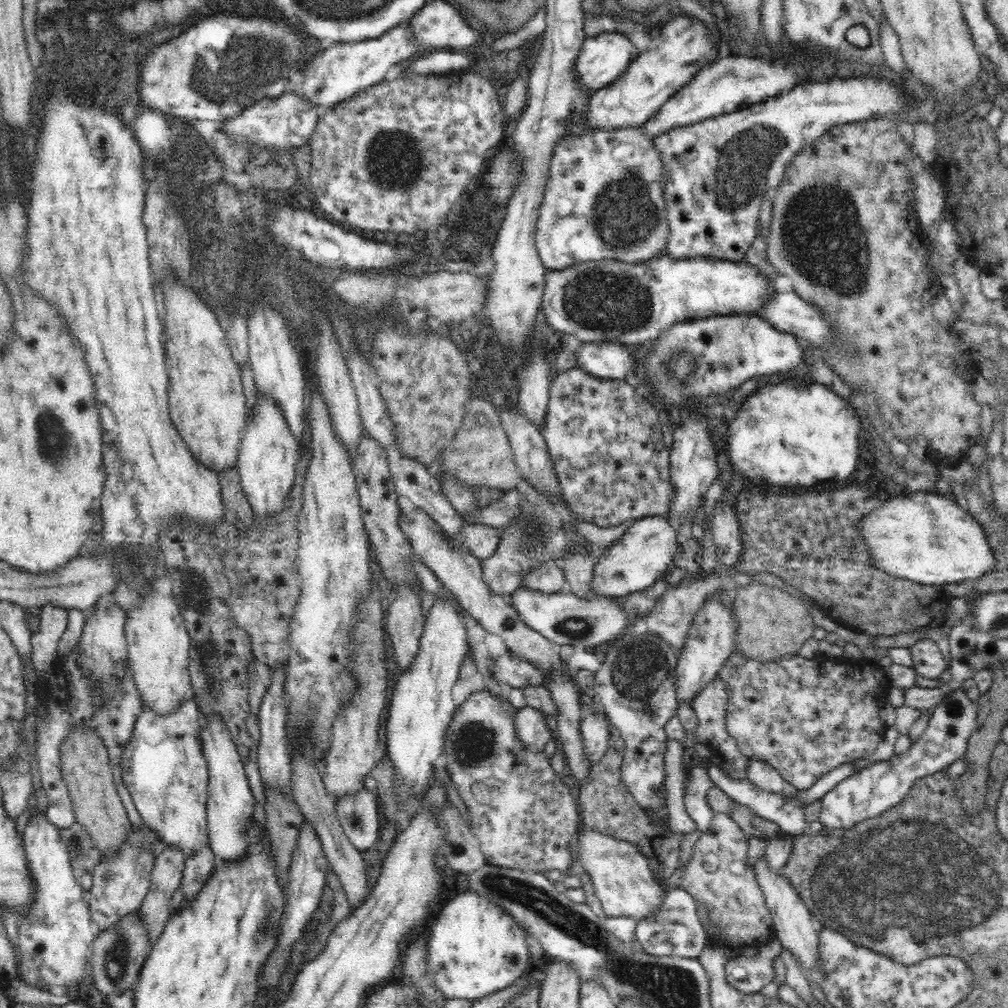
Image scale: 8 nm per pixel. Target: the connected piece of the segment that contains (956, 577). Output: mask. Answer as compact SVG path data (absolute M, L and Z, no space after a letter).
M924 492L910 493L914 496L910 498L892 498L888 502L884 502L878 510L872 510L870 514L866 514L866 522L862 522L862 538L866 538L866 542L870 542L869 550L874 550L874 562L878 562L878 566L882 566L882 570L886 571L888 575L894 577L906 578L920 584L950 584L950 582L962 582L966 578L978 578L984 576L986 572L990 572L992 568L996 570L996 560L994 560L994 554L990 550L990 545L984 532L982 532L982 526L978 524L976 519L970 515L970 512L964 508L961 504L961 500L954 501L952 498L945 498L941 496L939 492L930 492L924 494Z

